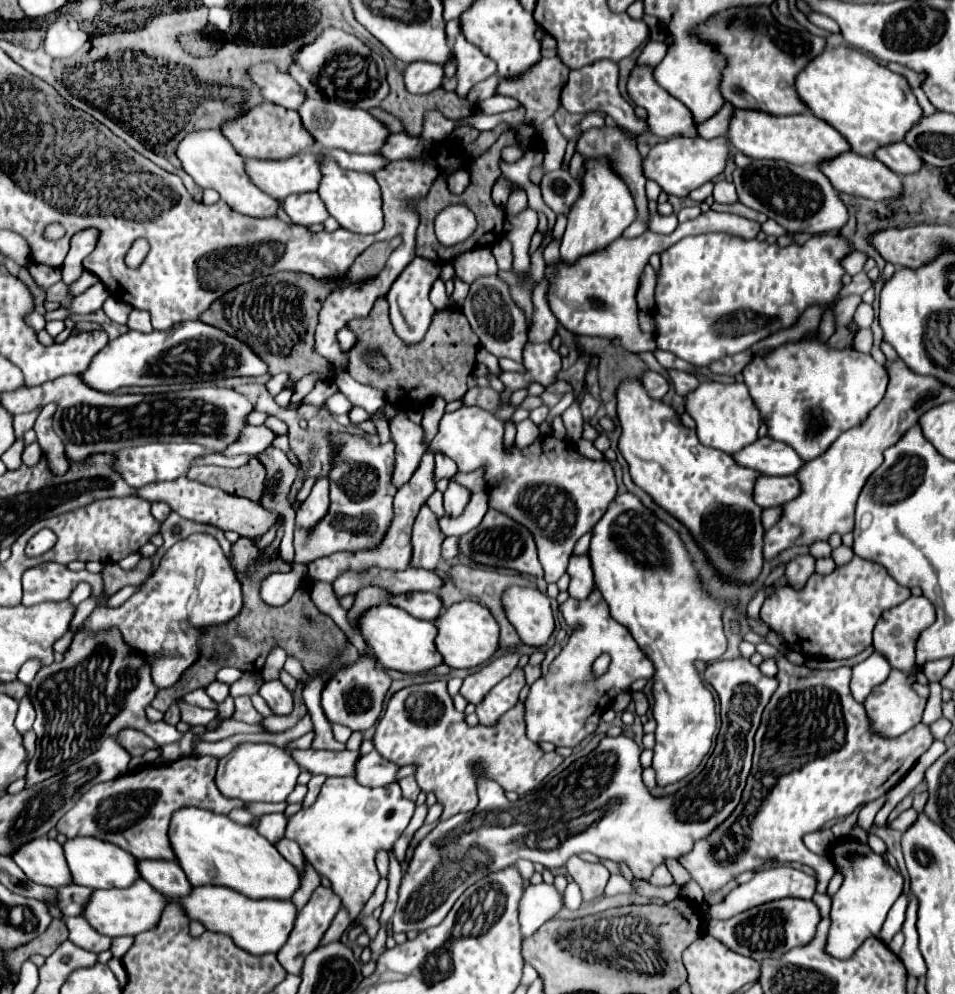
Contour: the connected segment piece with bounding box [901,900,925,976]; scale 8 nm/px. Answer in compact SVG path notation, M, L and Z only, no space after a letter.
M911 900L903 926L905 946L901 948L901 960L907 972L913 972L913 976L925 976L925 960L919 952L919 934L915 924L917 924L917 900Z

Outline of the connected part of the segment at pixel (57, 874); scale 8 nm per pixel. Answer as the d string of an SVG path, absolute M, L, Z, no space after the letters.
M37 838L21 846L13 860L37 884L61 888L71 884L71 870L67 868L63 846L51 838Z

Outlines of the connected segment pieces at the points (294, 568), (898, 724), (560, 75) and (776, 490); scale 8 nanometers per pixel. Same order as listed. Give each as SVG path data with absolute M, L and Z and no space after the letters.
M293 562L289 572L273 572L261 582L261 598L271 606L285 604L299 588L299 582L307 574L307 566Z
M891 672L885 684L865 700L865 708L875 732L893 738L921 722L925 700L909 688L909 678L901 672Z
M557 56L555 58L543 58L541 62L535 64L535 68L531 68L527 74L519 76L517 80L515 78L513 80L501 80L497 94L511 96L517 99L521 105L527 108L525 122L529 126L541 126L559 108L559 94L561 94L563 84L567 82L569 72L571 70Z
M759 476L755 484L755 502L761 508L787 504L799 496L801 484L797 476Z

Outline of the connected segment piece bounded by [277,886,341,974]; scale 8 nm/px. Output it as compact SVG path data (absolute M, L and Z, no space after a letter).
M315 888L307 906L299 912L287 944L277 952L277 960L289 974L301 974L305 956L319 946L339 908L341 900L331 888Z

